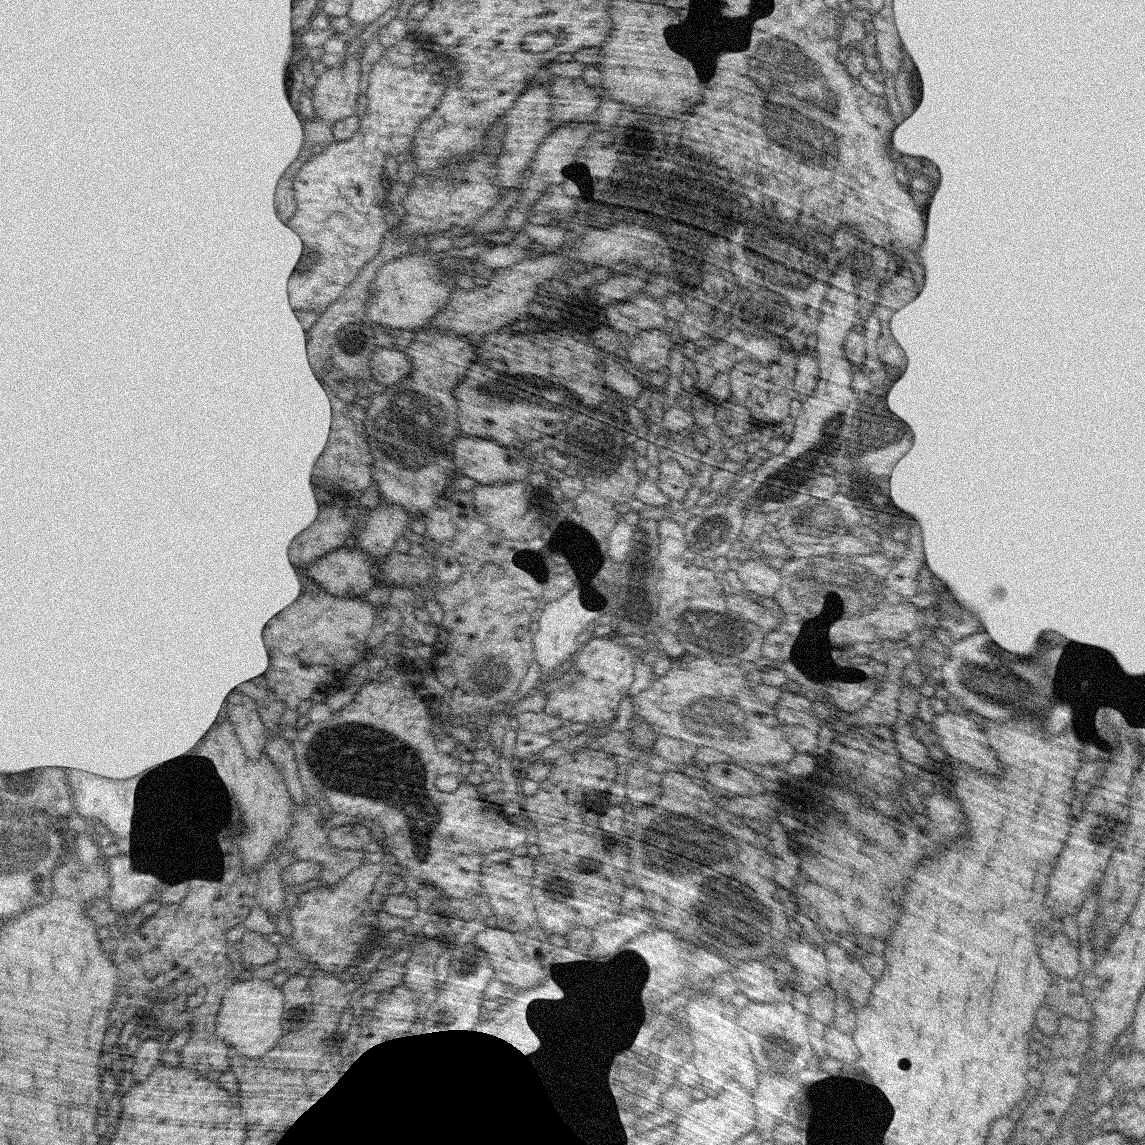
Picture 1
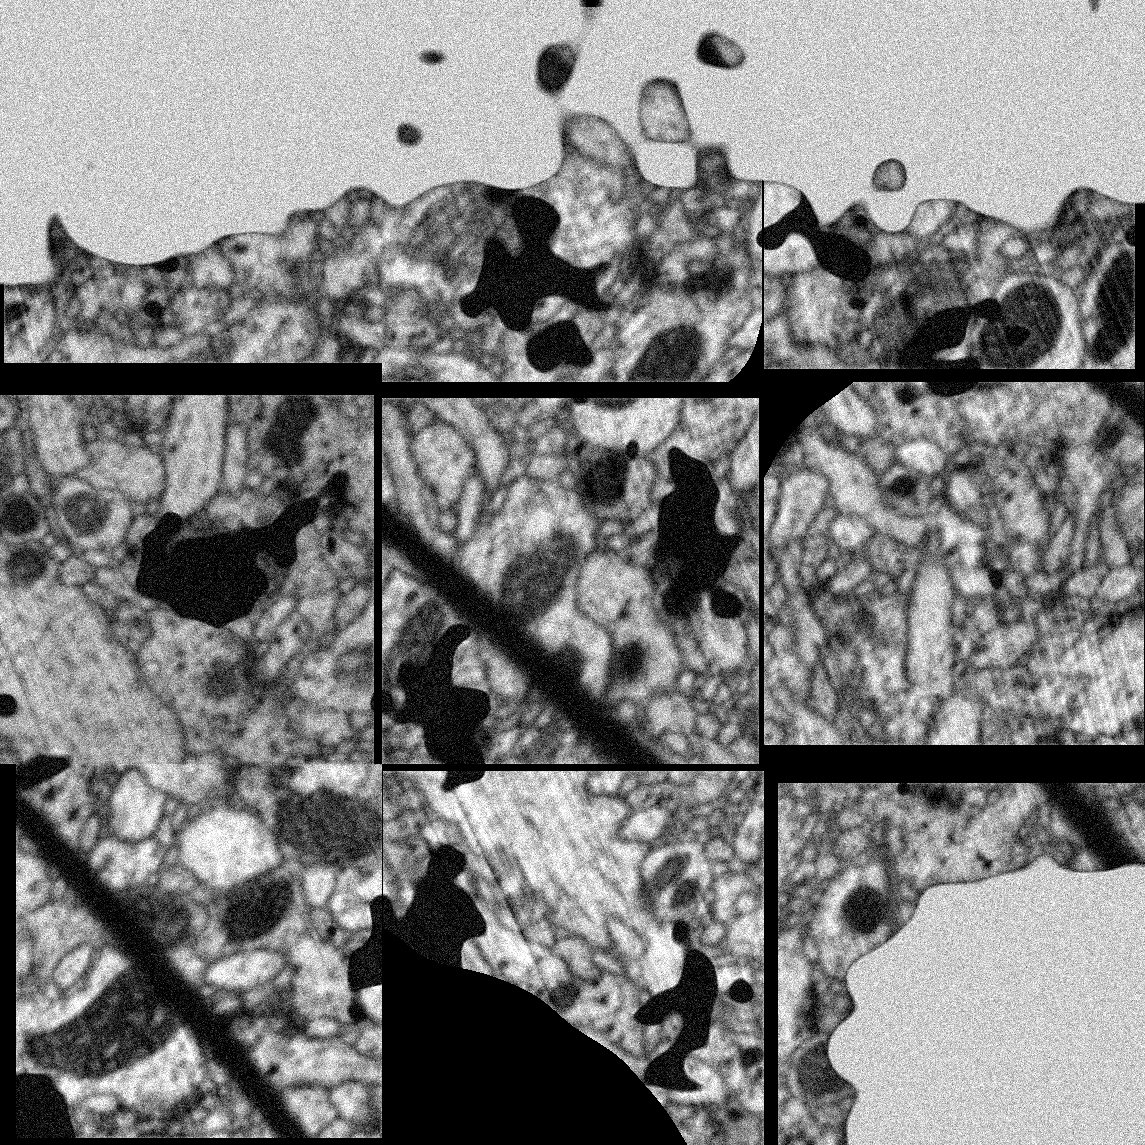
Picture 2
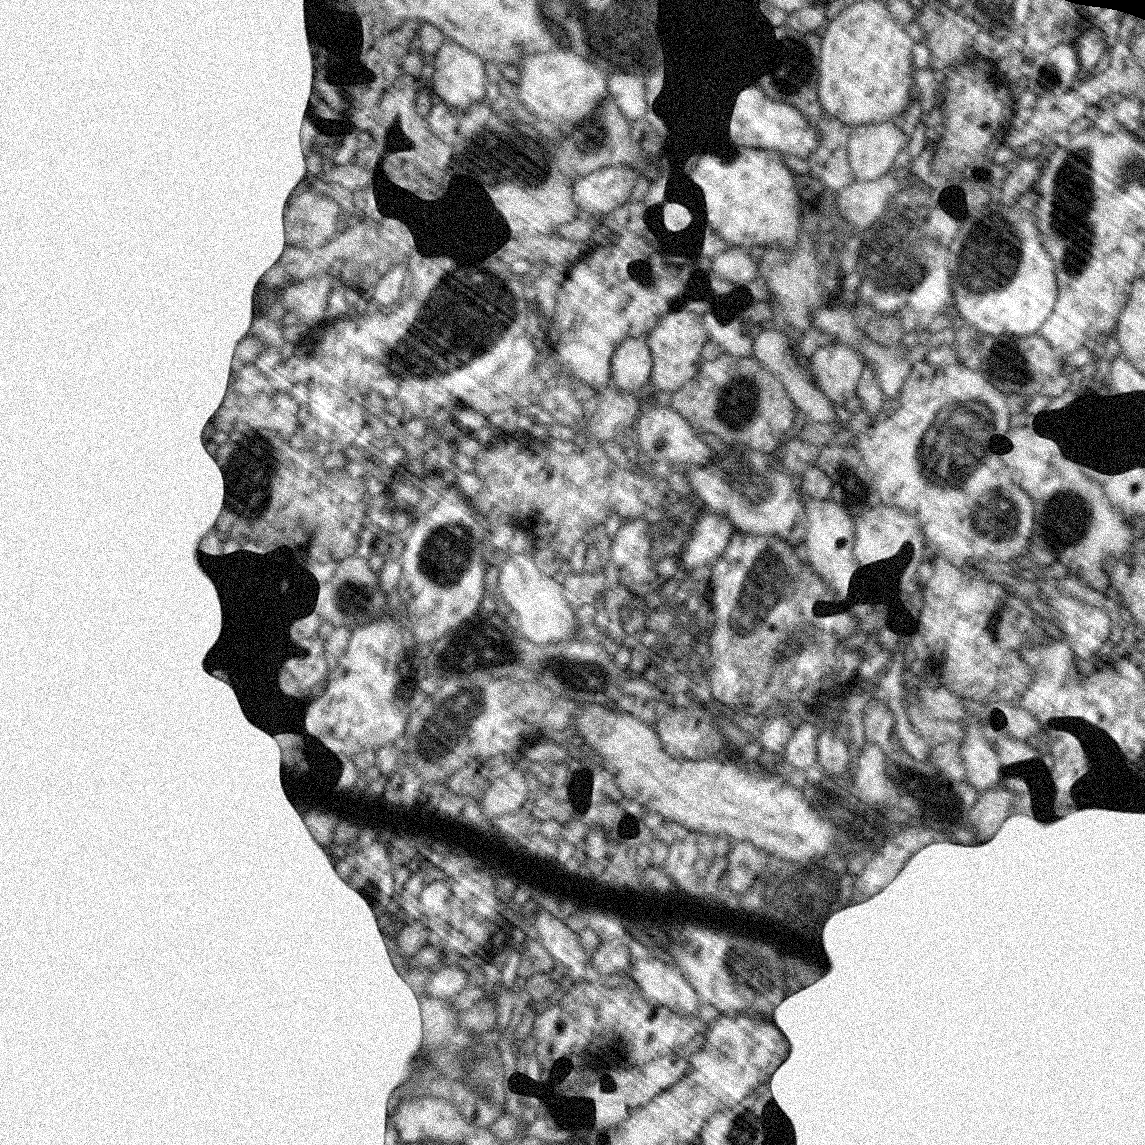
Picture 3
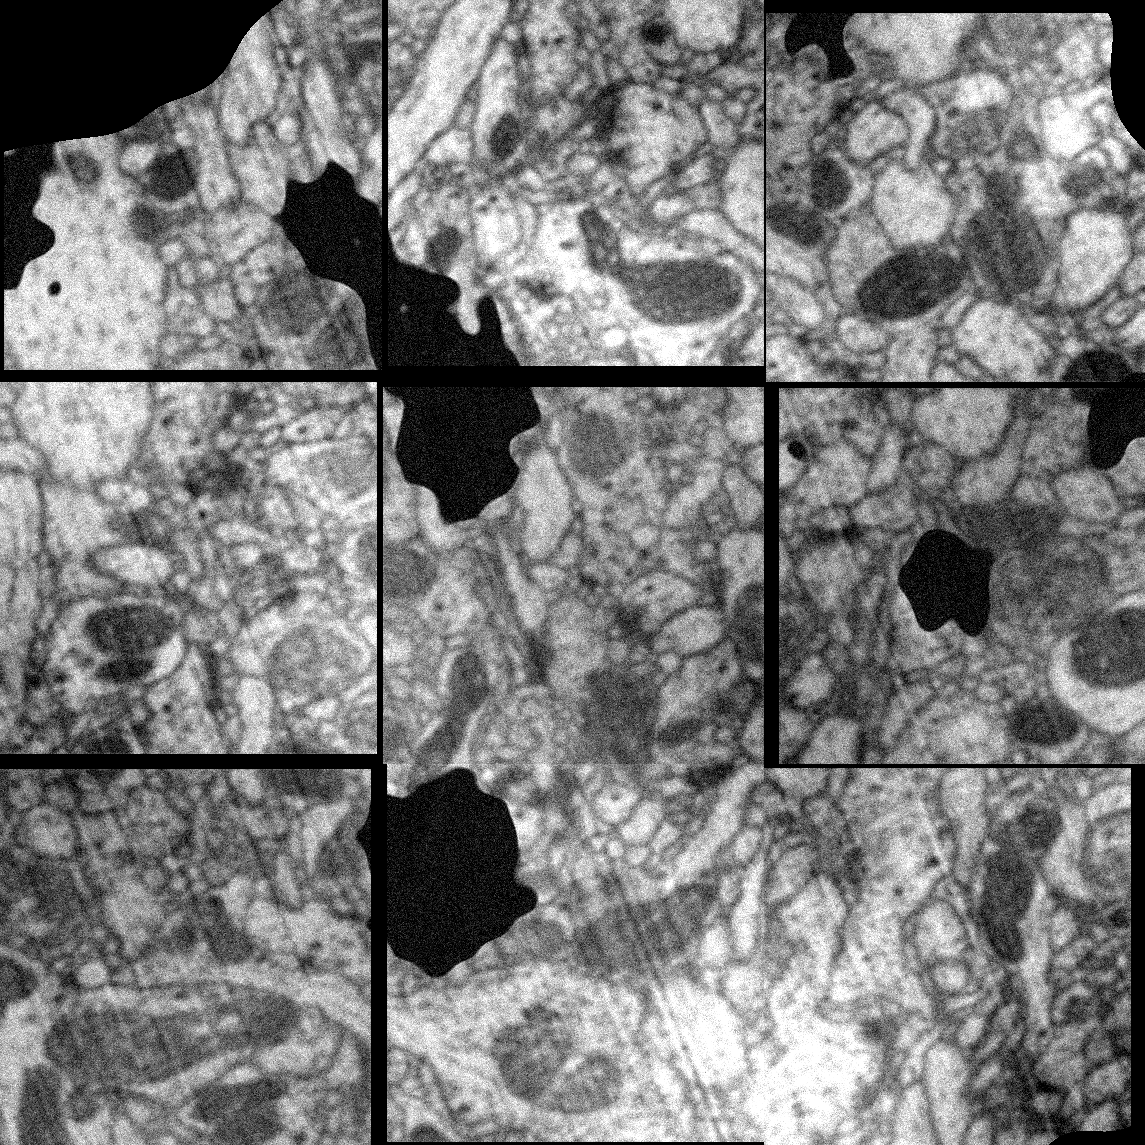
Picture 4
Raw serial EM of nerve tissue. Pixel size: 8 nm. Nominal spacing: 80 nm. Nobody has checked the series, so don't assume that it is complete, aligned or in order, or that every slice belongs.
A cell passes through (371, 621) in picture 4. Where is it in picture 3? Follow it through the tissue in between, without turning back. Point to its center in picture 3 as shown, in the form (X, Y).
(507, 793)

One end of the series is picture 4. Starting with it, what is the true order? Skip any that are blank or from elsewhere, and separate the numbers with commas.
4, 1, 2, 3

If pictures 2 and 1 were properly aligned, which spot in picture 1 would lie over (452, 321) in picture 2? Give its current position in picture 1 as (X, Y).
(863, 83)

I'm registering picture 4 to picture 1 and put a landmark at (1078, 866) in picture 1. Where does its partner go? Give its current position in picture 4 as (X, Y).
(19, 524)

